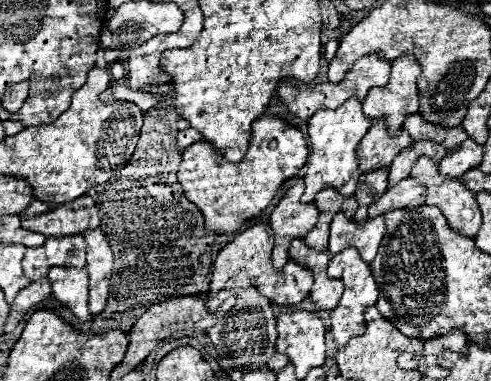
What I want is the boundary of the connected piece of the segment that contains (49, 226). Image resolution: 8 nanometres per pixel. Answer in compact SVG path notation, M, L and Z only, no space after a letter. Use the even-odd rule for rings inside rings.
M80 197L74 203L66 203L50 213L36 217L34 221L22 221L22 227L28 231L42 233L44 237L68 237L82 235L88 229L100 225L98 209L90 197Z

